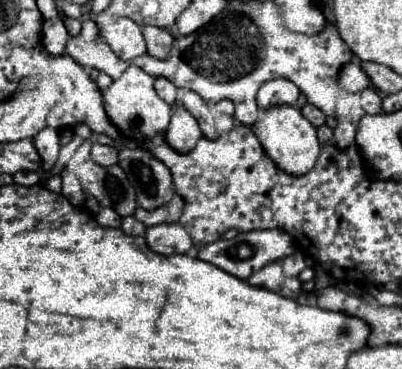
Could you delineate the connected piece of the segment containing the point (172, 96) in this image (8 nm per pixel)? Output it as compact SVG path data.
M161 77L155 79L155 91L169 105L173 105L177 101L177 97L179 97L179 89L169 79L161 79Z

